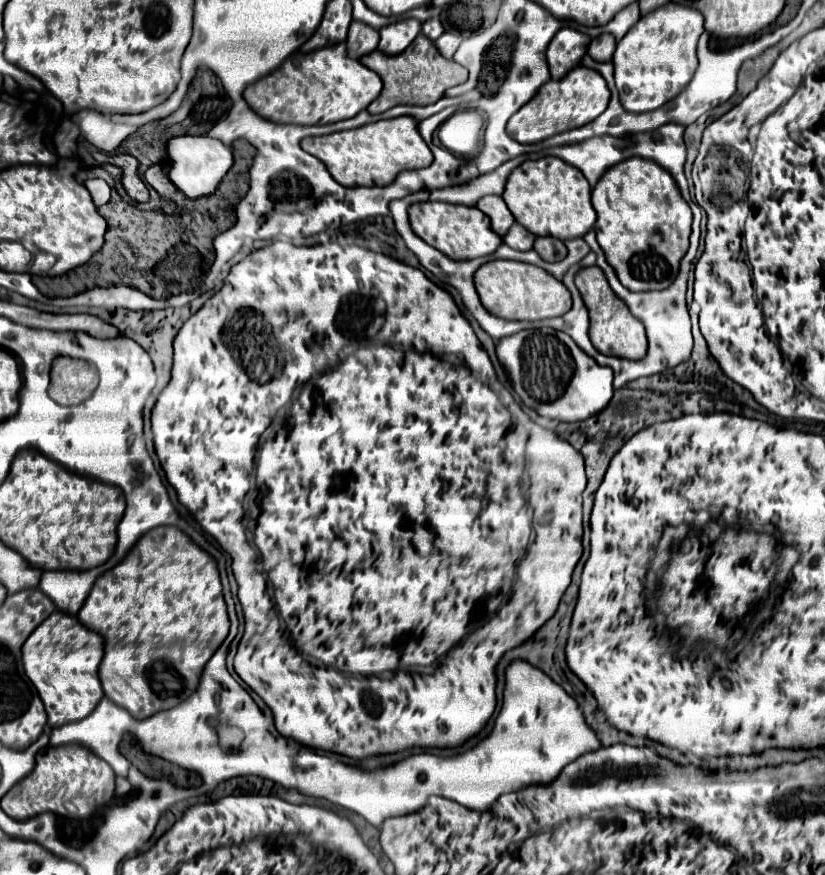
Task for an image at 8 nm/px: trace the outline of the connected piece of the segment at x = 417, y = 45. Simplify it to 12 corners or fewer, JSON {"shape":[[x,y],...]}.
{"shape":[[422,34],[406,52],[360,62],[384,82],[368,108],[434,104],[468,70]]}

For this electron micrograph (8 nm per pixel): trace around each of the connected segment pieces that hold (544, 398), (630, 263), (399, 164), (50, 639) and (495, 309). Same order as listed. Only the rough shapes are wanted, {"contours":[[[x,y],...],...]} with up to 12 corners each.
{"contours":[[[554,328],[496,344],[516,394],[580,422],[612,400],[614,372]],[[652,160],[592,188],[598,244],[622,286],[668,288],[692,210]],[[410,116],[304,138],[342,186],[386,186],[434,158]],[[52,612],[22,662],[48,726],[86,718],[104,698],[104,640]],[[492,260],[474,274],[498,318],[544,320],[570,310],[568,288],[538,266]]]}

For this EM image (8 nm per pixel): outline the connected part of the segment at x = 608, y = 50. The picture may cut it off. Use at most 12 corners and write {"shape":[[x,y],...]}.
{"shape":[[600,34],[588,46],[596,62],[610,62],[616,40]]}

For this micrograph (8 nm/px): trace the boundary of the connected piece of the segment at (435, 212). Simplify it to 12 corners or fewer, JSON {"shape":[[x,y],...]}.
{"shape":[[420,202],[414,234],[454,260],[492,254],[502,238],[474,206]]}

